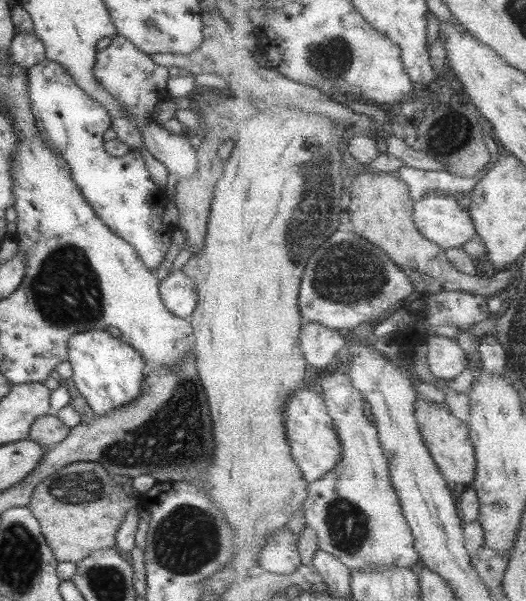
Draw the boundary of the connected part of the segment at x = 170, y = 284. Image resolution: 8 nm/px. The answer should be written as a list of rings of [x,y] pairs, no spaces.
[[[182,270],[169,273],[158,281],[158,292],[165,308],[173,316],[189,319],[197,300],[195,284],[189,276],[185,276]]]

